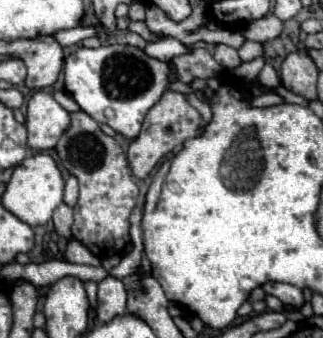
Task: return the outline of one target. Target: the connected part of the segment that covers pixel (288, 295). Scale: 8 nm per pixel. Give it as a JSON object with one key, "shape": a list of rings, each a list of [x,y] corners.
{"shape":[[[266,282],[264,286],[266,294],[276,296],[278,300],[282,300],[282,304],[292,306],[292,308],[300,308],[304,304],[304,292],[292,284],[282,284],[282,282]]]}

